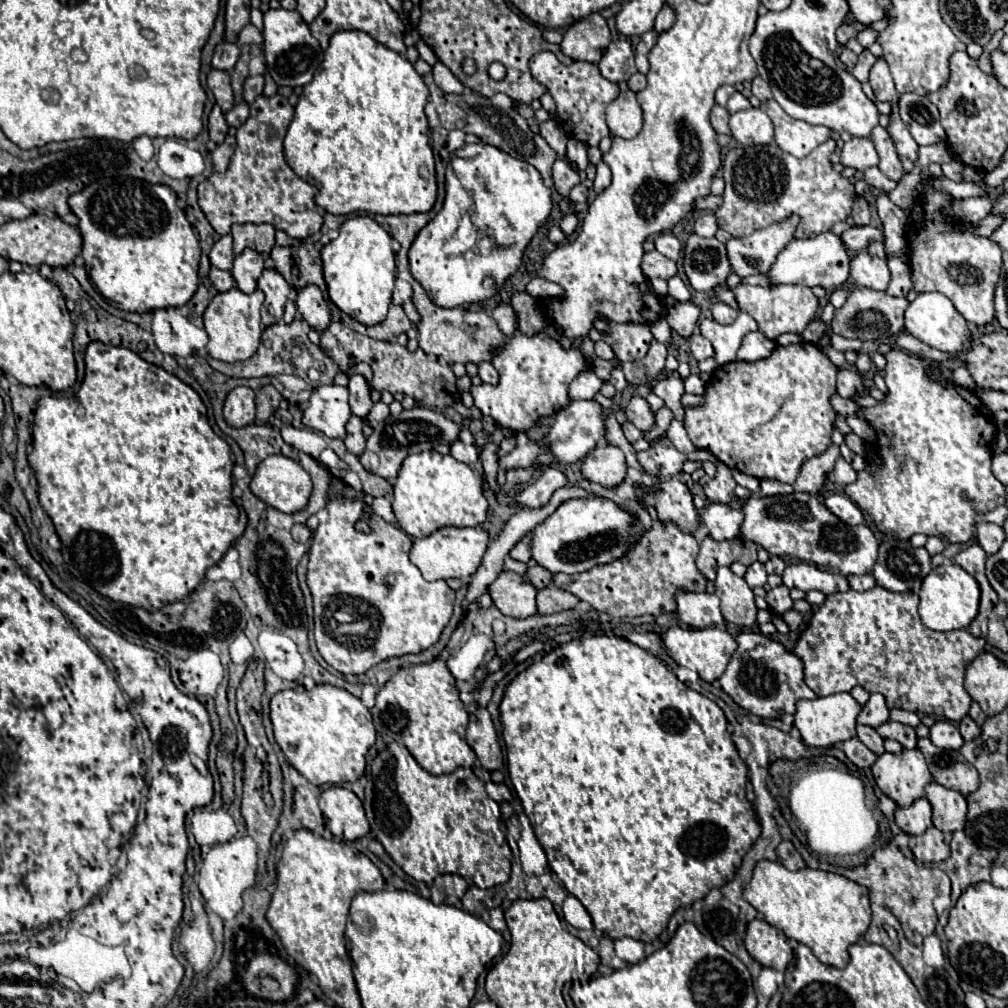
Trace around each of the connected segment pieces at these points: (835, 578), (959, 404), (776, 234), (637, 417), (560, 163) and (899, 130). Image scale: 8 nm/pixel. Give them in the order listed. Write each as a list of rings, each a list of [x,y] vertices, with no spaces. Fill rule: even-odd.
[[[796,562],[788,564],[782,580],[788,588],[800,588],[804,592],[808,590],[822,590],[824,594],[832,594],[838,590],[848,590],[848,578],[842,574],[834,574],[830,570],[824,570],[816,564],[808,562]]]
[[[892,348],[888,354],[886,354],[886,376],[884,376],[884,382],[888,384],[888,394],[886,394],[886,400],[872,406],[872,408],[862,408],[862,412],[858,412],[858,418],[866,420],[868,424],[874,426],[876,434],[878,434],[878,440],[876,440],[876,446],[874,446],[874,462],[868,462],[866,466],[866,472],[860,472],[858,474],[858,480],[854,484],[848,484],[846,486],[846,496],[850,500],[854,500],[866,514],[872,516],[876,528],[880,532],[884,532],[886,536],[896,536],[900,540],[910,540],[914,534],[922,532],[926,536],[940,536],[944,538],[946,542],[968,542],[972,536],[974,536],[974,524],[976,524],[976,514],[978,512],[990,512],[994,510],[996,506],[1004,504],[1004,498],[1006,498],[1006,492],[1004,492],[1004,486],[994,478],[992,470],[990,470],[990,460],[992,460],[992,452],[990,452],[990,442],[994,440],[996,436],[996,422],[994,422],[994,416],[992,412],[980,402],[980,398],[976,398],[974,392],[970,390],[964,390],[960,386],[954,386],[954,384],[940,384],[940,382],[932,382],[926,374],[926,366],[928,362],[906,352],[906,350],[900,350],[900,348]],[[962,494],[968,494],[970,500],[964,500]]]
[[[788,216],[788,220],[780,220],[770,224],[768,228],[760,228],[746,238],[732,238],[726,242],[728,258],[732,264],[732,272],[740,278],[752,274],[766,274],[776,256],[794,240],[798,228],[798,216]]]
[[[634,396],[624,410],[626,410],[626,418],[628,418],[636,428],[648,432],[648,430],[652,430],[652,428],[656,426],[656,414],[654,414],[654,410],[650,408],[650,404],[648,404],[644,398]]]
[[[558,158],[554,168],[552,168],[552,178],[554,178],[554,186],[562,196],[568,196],[568,192],[580,184],[578,172],[574,168],[568,166],[568,162],[564,158]]]
[[[898,102],[892,104],[892,112],[890,112],[890,126],[888,132],[892,134],[894,146],[898,150],[898,154],[910,158],[912,162],[918,160],[918,144],[914,142],[914,138],[910,136],[908,128],[904,126],[904,122],[900,120],[900,112],[898,112]]]

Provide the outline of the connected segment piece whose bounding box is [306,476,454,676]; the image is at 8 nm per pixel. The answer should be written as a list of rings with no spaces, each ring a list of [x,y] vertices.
[[[332,476],[326,496],[328,520],[314,532],[306,582],[314,600],[314,638],[320,656],[338,672],[358,676],[388,658],[418,654],[434,646],[452,616],[454,590],[444,580],[424,580],[420,570],[408,560],[412,538],[378,514],[370,512],[368,526],[372,532],[356,532],[356,520],[362,520],[366,504],[360,498],[336,494],[336,482],[340,480]]]

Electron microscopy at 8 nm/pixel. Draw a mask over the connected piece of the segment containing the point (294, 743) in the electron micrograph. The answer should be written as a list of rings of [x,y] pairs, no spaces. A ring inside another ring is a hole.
[[[318,684],[312,690],[282,690],[270,702],[274,736],[286,760],[312,784],[336,786],[356,782],[366,770],[366,754],[376,744],[376,730],[370,710],[360,698],[332,684]]]

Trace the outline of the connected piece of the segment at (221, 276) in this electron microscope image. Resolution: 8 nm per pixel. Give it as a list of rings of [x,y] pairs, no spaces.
[[[212,268],[210,270],[210,280],[212,284],[218,288],[218,292],[228,292],[234,288],[234,278],[230,272],[220,270],[220,268]]]

